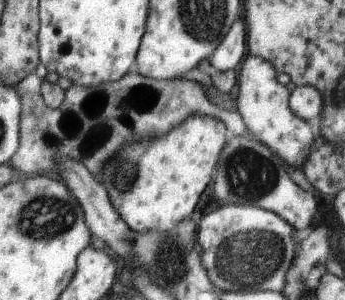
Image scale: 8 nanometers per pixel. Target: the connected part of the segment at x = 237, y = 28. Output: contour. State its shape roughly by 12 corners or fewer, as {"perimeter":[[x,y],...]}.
{"perimeter":[[234,20],[210,56],[217,70],[235,70],[246,46],[246,24]]}

